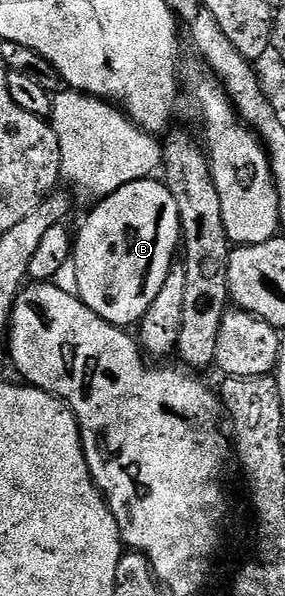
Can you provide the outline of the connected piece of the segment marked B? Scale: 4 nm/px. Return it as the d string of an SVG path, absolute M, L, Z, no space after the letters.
M153 177L142 178L137 182L120 187L114 194L103 197L98 207L86 218L82 231L77 232L73 243L72 261L80 280L80 297L89 310L96 312L113 326L130 328L130 325L141 323L152 300L160 296L168 272L176 265L174 253L179 253L182 242L182 225L176 200L167 188L165 181L154 182Z

